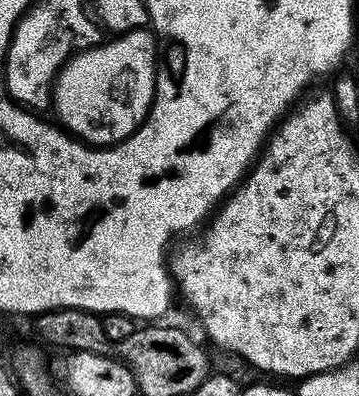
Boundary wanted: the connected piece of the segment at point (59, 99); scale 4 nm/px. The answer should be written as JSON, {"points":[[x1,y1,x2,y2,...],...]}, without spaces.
{"points":[[134,29,126,31,126,33,118,34,111,38,113,40,107,42,103,41,96,47,91,47,89,50,80,51,74,58,67,62,62,70,59,71,58,77,55,79,55,87,52,91,52,106,53,111,56,111,60,121,58,122,77,139,86,143,88,146,96,146,101,148,103,146,114,146,115,144,127,139,143,123,147,118,147,113,151,108,151,103,155,96,155,77,158,71,158,50,157,41,154,34,147,29]]}

